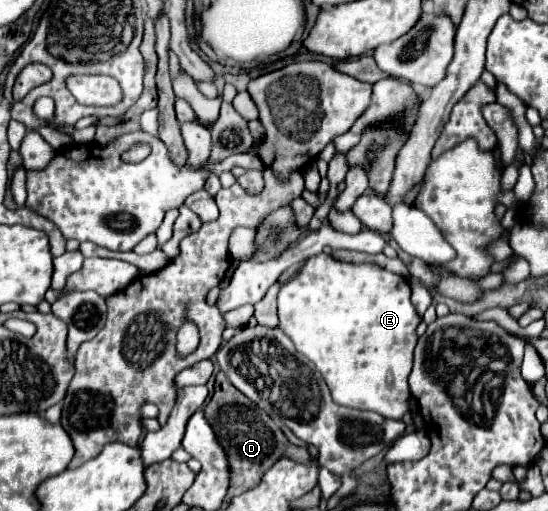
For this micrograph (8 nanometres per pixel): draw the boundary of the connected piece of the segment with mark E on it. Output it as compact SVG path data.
M326 252L316 254L302 264L294 278L280 282L278 318L278 326L286 332L286 336L290 336L296 350L314 362L336 404L358 410L372 410L392 420L400 420L404 416L410 398L408 374L412 370L412 354L418 342L416 328L422 318L412 306L410 286L402 276L388 272L372 262L354 264L336 260Z

